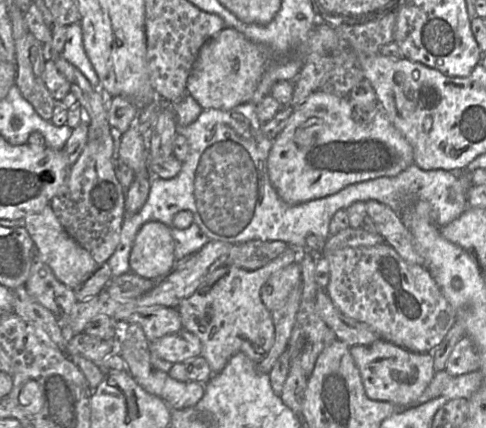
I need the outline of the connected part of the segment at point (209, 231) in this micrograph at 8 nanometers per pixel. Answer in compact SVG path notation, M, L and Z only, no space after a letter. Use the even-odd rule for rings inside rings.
M247 102L231 110L203 109L191 124L181 127L177 123L177 134L186 138L189 155L174 178L152 178L147 200L137 213L128 214L125 211L119 244L107 261L113 277L130 271L130 252L142 225L159 221L174 227L175 214L184 210L192 212L193 222L209 240L231 244L250 240L283 241L297 250L304 250L309 234L327 239L335 212L346 210L356 201L376 200L399 212L407 197L410 201L425 200L431 207L431 218L439 227L454 221L469 207L467 194L453 190L457 177L451 171L424 170L415 163L393 177L383 176L353 183L325 197L288 204L279 197L268 176L267 159L273 140L262 132L256 105Z

